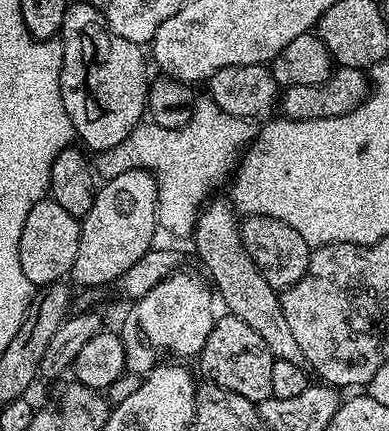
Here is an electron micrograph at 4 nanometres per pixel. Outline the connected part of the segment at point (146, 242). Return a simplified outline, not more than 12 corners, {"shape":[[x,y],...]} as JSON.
{"shape":[[128,170],[80,219],[77,288],[116,283],[154,249],[157,182]]}

